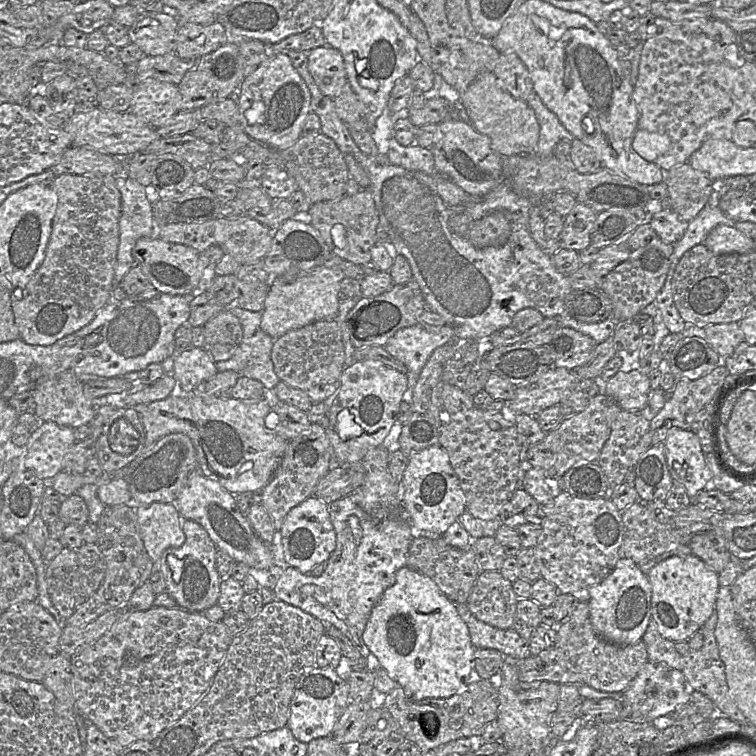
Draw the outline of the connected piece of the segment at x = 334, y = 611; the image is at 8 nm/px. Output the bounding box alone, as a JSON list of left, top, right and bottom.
[273,495,415,658]

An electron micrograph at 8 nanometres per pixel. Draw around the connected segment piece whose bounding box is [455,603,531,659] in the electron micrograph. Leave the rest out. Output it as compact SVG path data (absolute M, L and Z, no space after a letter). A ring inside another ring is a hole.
M455 603L461 619L466 623L471 642L475 648L495 649L504 656L516 659L531 656L529 640L522 638L513 628L498 629L478 620L469 610L467 604Z

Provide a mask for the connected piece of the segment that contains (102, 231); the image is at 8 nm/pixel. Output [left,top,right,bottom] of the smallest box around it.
[11,175,121,345]

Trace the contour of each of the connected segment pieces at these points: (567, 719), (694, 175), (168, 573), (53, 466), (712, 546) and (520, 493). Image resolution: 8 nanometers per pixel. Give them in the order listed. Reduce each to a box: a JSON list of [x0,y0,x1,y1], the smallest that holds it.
[[551,684,584,738],[663,162,713,222],[160,519,221,612],[24,421,77,479],[688,531,732,573],[499,488,540,528]]

